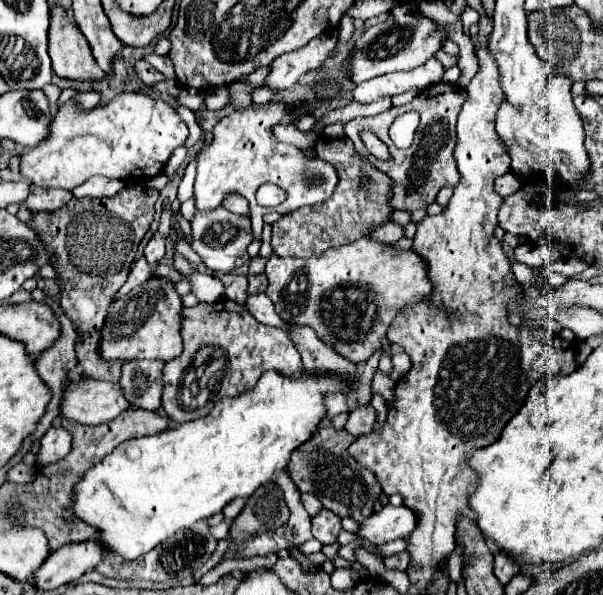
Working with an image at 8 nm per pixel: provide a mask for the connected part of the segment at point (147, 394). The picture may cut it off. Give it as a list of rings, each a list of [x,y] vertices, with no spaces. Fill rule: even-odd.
[[[133,359],[131,363],[123,363],[121,367],[121,387],[125,397],[131,401],[135,409],[149,409],[157,411],[161,407],[161,371],[163,361],[149,361],[149,359]]]

